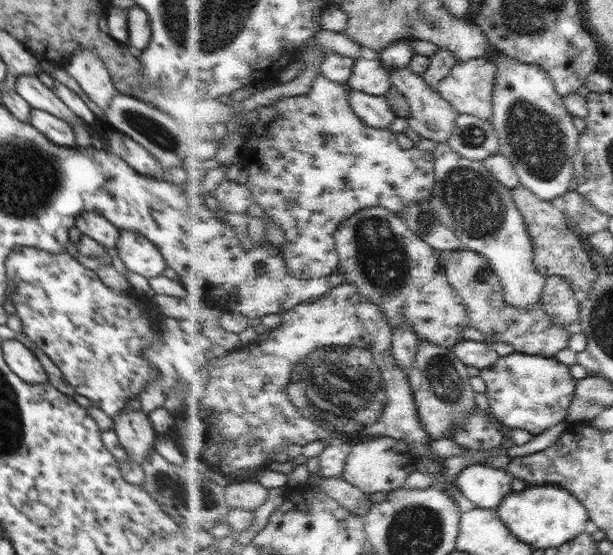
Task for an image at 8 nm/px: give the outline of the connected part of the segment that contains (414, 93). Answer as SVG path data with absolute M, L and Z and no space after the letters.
M411 66L394 68L391 78L393 85L398 87L411 103L412 115L407 119L410 127L422 138L432 139L436 142L449 141L456 129L460 111L442 95L439 89L435 90L422 74L414 72Z

